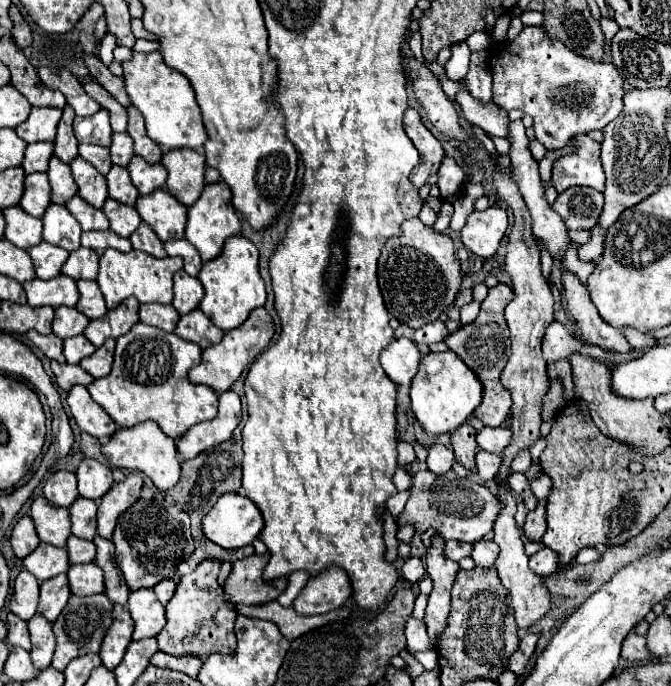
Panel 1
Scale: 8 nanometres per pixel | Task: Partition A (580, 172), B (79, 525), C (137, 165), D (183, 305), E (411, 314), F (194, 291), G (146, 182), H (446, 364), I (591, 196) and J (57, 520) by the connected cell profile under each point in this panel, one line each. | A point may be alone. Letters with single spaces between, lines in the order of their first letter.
A
B
C G
D F
E
H
I
J

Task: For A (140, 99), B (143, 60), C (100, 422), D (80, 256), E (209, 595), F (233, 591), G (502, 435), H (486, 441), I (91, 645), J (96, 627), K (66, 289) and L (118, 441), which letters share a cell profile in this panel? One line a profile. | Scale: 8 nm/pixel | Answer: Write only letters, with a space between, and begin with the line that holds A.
A B
C
D
E
F
G H
I J
K
L

